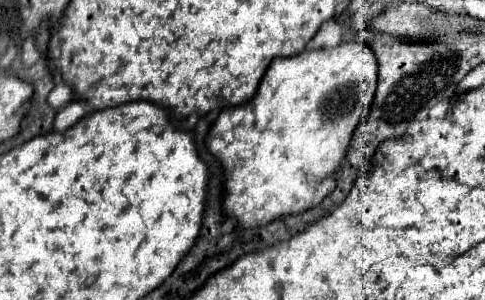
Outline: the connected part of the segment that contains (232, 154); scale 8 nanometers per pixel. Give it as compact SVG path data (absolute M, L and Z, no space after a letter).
M359 42L339 44L329 50L305 50L291 58L275 58L251 102L223 110L205 138L207 150L223 168L223 214L235 220L239 228L259 228L283 216L319 206L335 188L335 178L331 176L341 166L353 132L371 106L375 86L375 56L369 46Z

